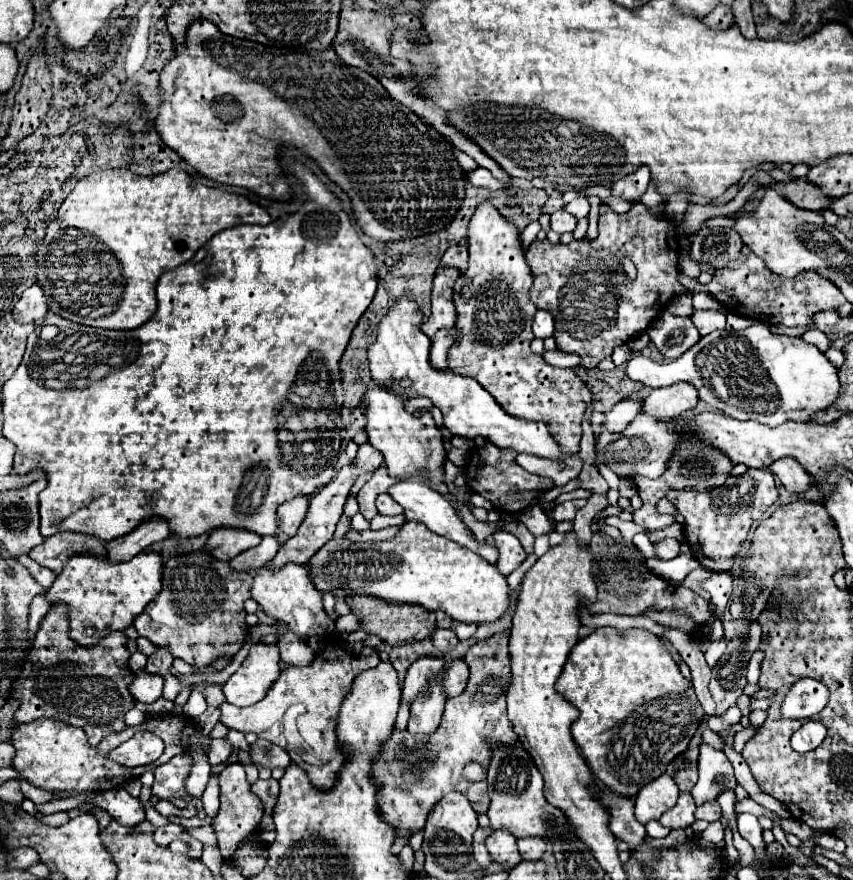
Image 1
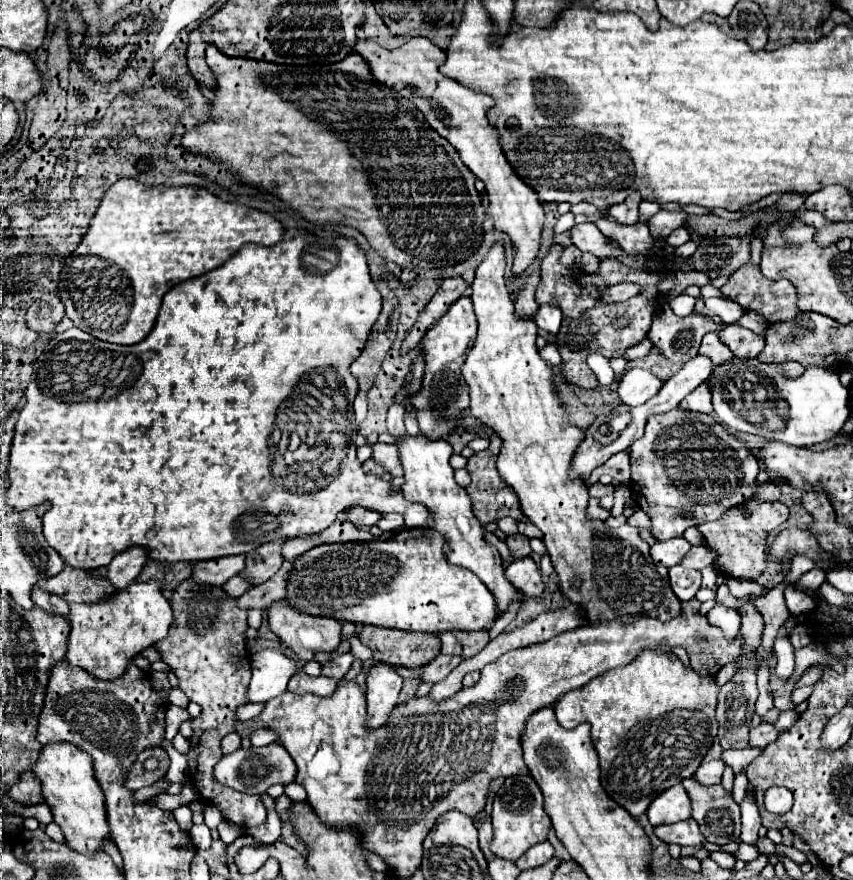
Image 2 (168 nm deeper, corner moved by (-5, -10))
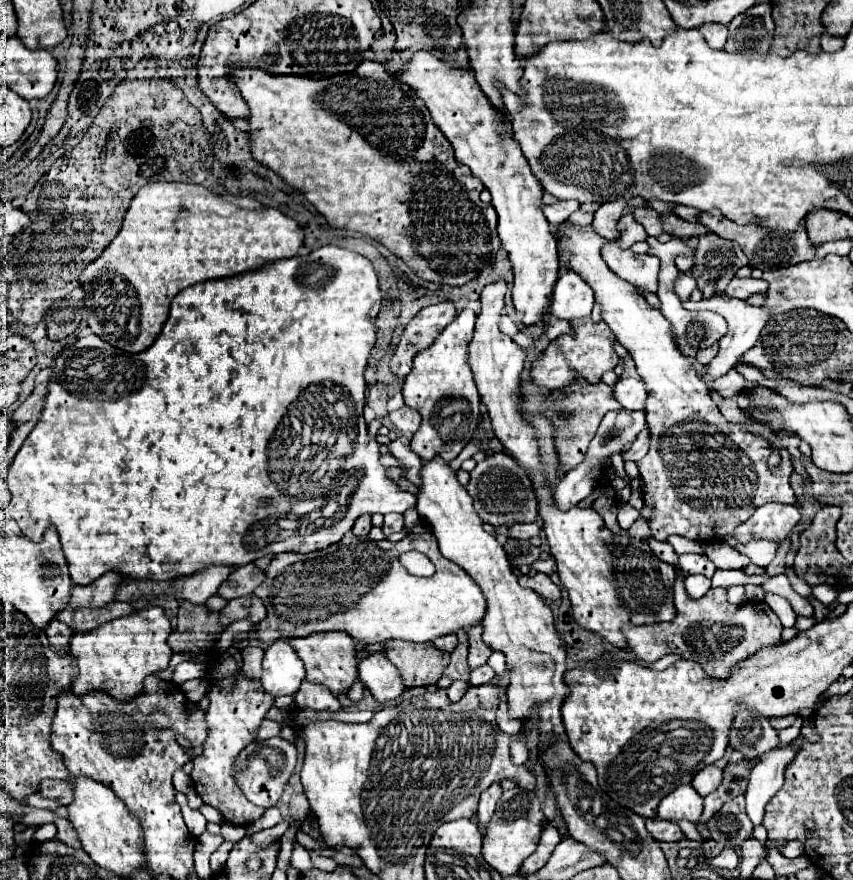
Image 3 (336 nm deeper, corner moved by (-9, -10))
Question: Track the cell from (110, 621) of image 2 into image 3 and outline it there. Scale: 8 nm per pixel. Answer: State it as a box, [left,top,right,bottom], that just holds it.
[69,606,171,700]

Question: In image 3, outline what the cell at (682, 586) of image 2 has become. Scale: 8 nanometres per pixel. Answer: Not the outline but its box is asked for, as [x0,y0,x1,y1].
[683,574,711,598]

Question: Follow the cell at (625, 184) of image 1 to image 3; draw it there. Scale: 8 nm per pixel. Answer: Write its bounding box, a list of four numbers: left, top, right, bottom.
[617,214,647,248]

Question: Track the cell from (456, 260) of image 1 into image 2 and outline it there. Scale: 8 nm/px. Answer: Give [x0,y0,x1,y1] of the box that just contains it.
[401,278,467,356]

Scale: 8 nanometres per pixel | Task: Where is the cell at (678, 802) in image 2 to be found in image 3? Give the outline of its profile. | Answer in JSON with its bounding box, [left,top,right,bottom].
[657,784,703,824]

